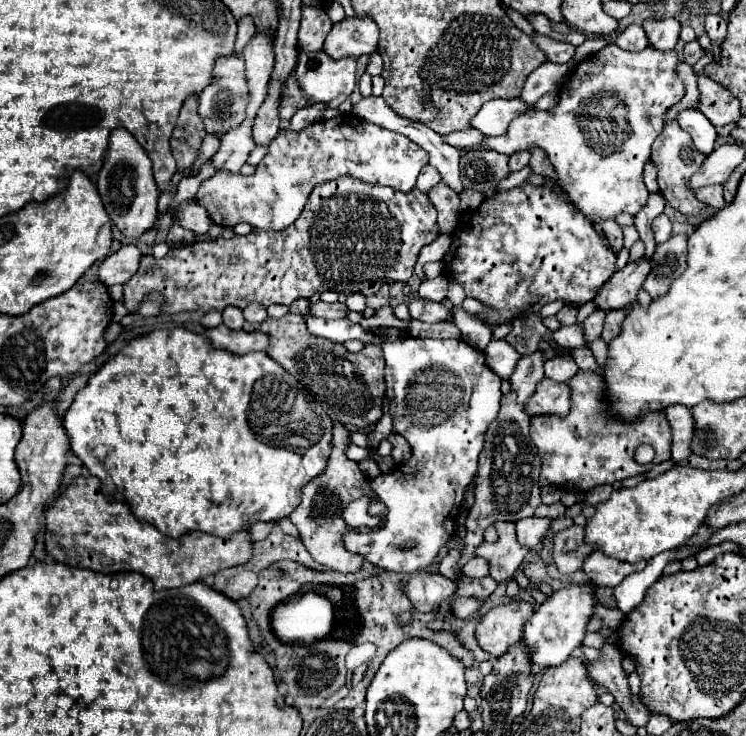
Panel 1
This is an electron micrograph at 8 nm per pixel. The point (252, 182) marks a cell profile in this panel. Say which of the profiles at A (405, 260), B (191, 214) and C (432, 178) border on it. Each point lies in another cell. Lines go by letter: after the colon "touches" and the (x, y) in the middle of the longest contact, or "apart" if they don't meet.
A: touches (333, 180)
B: touches (205, 209)
C: touches (419, 174)

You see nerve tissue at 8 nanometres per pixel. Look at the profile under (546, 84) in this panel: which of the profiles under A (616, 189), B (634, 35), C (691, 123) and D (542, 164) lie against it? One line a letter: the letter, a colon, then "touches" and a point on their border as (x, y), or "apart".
A: touches (565, 78)
B: apart
C: apart
D: apart

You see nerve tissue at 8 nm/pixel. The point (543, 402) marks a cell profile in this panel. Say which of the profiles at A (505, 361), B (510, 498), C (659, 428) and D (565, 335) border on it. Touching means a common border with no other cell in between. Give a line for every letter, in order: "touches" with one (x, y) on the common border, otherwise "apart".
A: apart
B: touches (530, 396)
C: touches (558, 414)
D: apart

